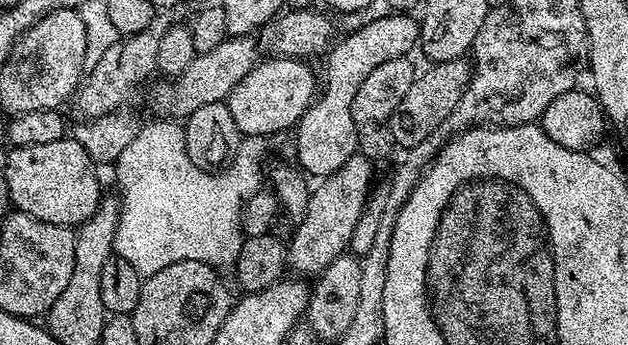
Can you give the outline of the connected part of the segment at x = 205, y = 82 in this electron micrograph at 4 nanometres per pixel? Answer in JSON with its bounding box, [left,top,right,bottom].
[155,35,261,118]

